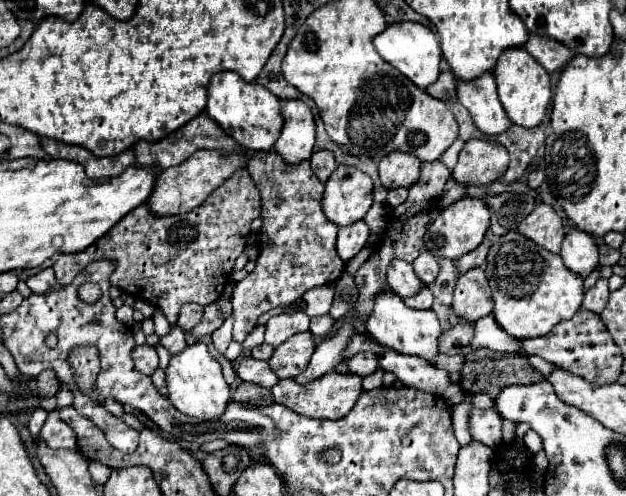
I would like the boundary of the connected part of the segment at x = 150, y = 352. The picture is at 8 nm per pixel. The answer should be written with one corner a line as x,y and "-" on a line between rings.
136,345
132,349
132,359
134,359
134,367
138,371
142,371
144,375
150,375
156,367
158,367
158,355
156,349
152,345

